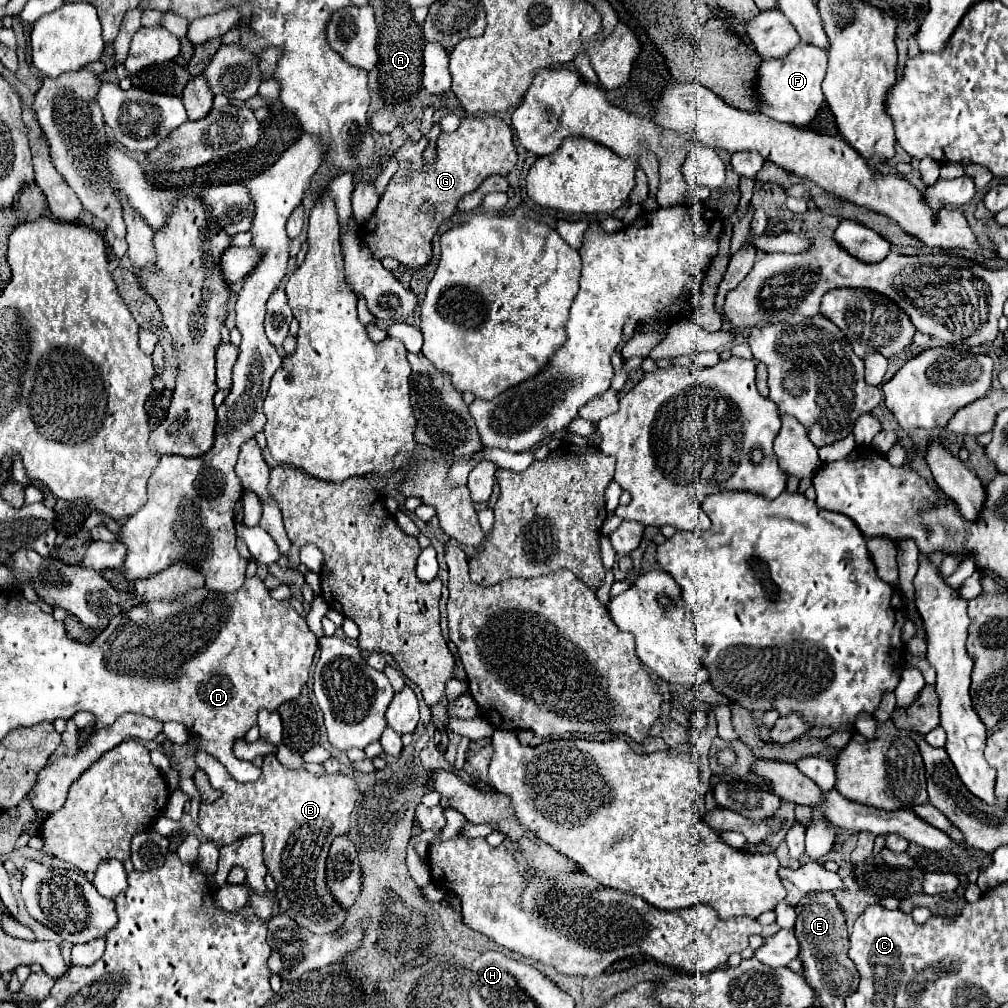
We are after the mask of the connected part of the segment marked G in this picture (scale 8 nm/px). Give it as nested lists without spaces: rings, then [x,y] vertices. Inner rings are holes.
[[[468,115],[454,133],[440,133],[432,163],[424,161],[426,147],[428,139],[422,137],[416,143],[408,139],[396,151],[394,157],[398,161],[398,171],[390,179],[370,223],[366,225],[366,231],[360,231],[360,239],[370,247],[376,259],[394,257],[398,263],[412,269],[424,267],[432,259],[432,237],[438,231],[436,219],[452,217],[458,201],[466,193],[476,191],[488,175],[506,175],[516,165],[512,129],[494,115]],[[426,201],[436,207],[436,219],[420,209]]]

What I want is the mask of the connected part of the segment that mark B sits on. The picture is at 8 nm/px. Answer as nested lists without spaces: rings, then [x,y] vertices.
[[[196,751],[194,761],[208,773],[210,783],[222,791],[220,799],[200,807],[202,833],[218,845],[228,845],[244,835],[260,833],[264,863],[266,867],[270,863],[280,909],[308,931],[320,935],[338,931],[348,913],[326,885],[326,857],[334,837],[348,833],[350,813],[359,795],[354,779],[342,773],[314,775],[304,769],[288,769],[276,755],[266,755],[262,775],[254,783],[238,783],[210,753]]]

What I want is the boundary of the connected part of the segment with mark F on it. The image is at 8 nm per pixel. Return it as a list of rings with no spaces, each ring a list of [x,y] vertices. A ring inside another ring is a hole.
[[[798,43],[782,59],[762,59],[758,65],[756,83],[754,83],[754,89],[758,91],[758,97],[756,97],[758,111],[784,123],[808,125],[822,109],[822,103],[824,103],[824,93],[820,89],[820,83],[826,75],[826,65],[828,65],[826,51],[810,43]]]

